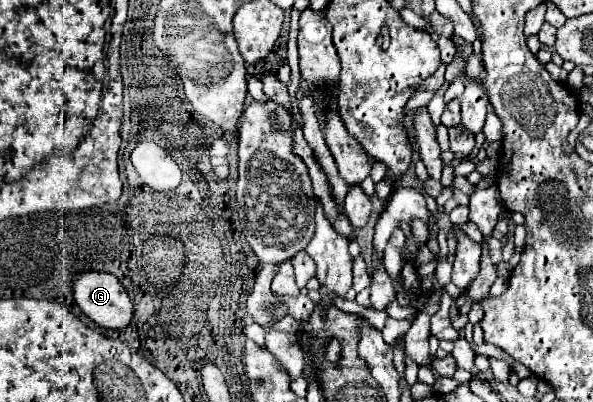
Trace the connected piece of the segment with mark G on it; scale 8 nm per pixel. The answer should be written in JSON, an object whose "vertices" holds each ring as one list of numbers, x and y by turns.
{"vertices":[[81,274,73,282,79,308,101,328,123,330,133,320,133,302,113,274]]}

